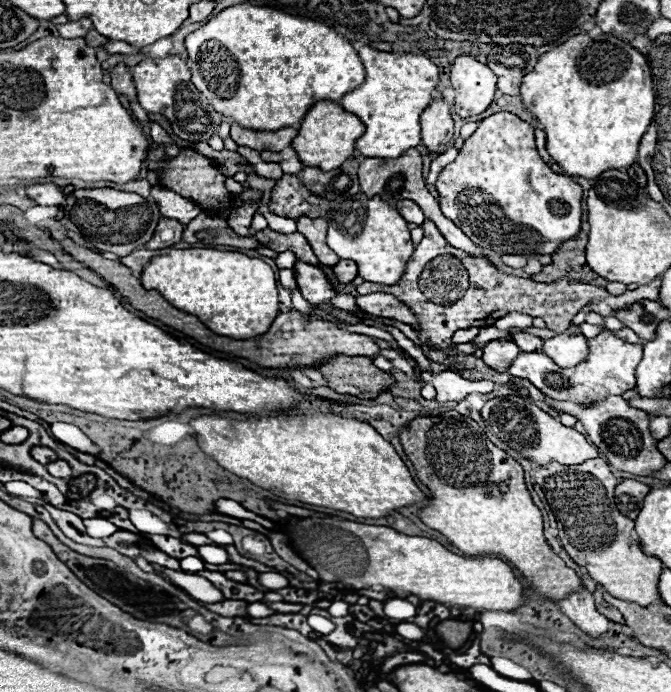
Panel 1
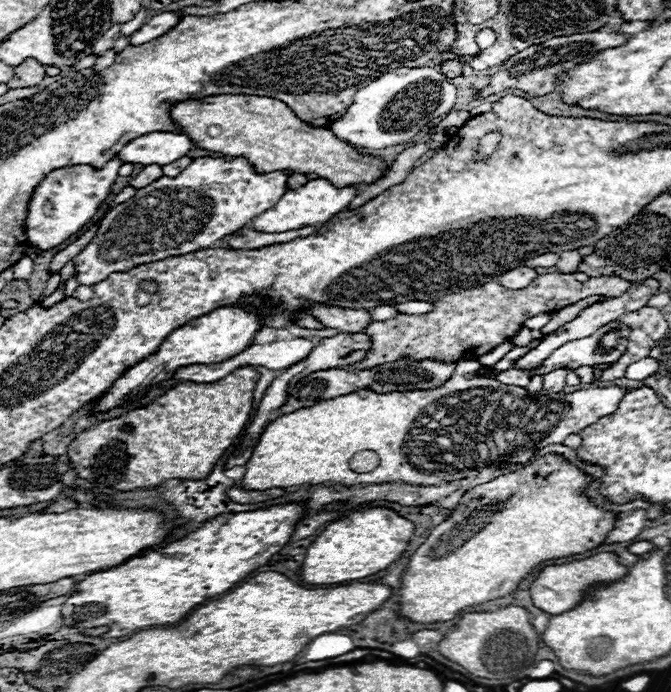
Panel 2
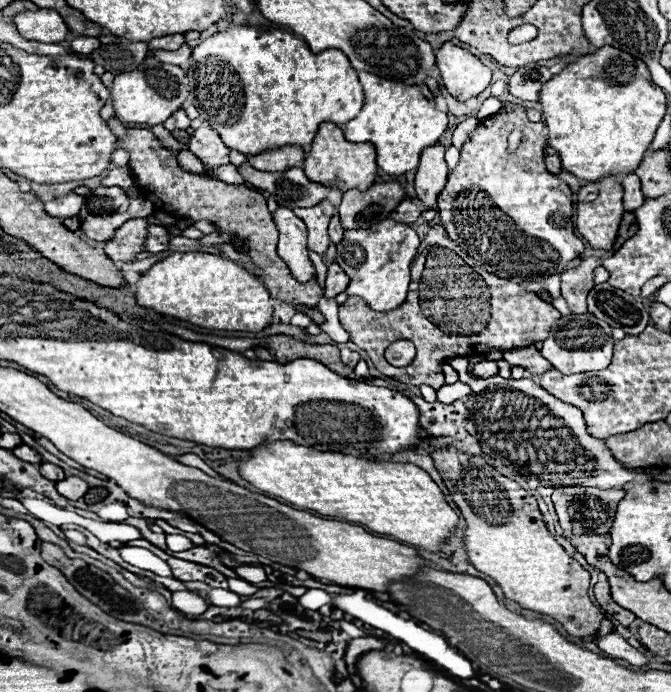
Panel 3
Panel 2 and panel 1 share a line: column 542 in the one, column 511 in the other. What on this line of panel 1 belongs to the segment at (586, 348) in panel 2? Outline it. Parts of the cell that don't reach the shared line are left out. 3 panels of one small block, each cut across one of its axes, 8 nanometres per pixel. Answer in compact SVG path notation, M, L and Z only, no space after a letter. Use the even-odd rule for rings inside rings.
M602 330L598 336L588 340L588 358L580 362L580 366L564 370L542 352L520 352L516 360L510 364L508 372L516 378L530 380L544 396L584 404L586 400L598 400L612 394L620 396L626 390L632 390L636 386L634 368L638 366L642 357L643 345L628 344L622 338L614 336L612 330Z

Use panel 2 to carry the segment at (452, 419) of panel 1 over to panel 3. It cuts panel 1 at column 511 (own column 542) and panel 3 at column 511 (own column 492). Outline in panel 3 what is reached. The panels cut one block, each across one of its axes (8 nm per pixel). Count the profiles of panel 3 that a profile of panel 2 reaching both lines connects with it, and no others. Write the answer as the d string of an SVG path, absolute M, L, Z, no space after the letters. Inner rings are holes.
M454 446L434 450L432 460L466 520L464 546L476 570L494 578L506 598L526 610L552 616L572 636L586 638L614 630L612 622L588 598L590 574L548 532L538 502L530 492L502 476L484 458L458 452Z

